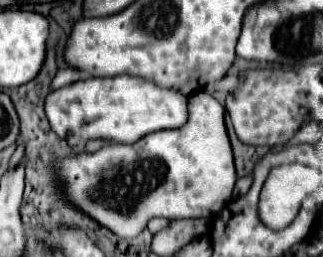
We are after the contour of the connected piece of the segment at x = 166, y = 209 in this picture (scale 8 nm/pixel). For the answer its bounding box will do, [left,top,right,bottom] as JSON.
[55,91,237,239]

